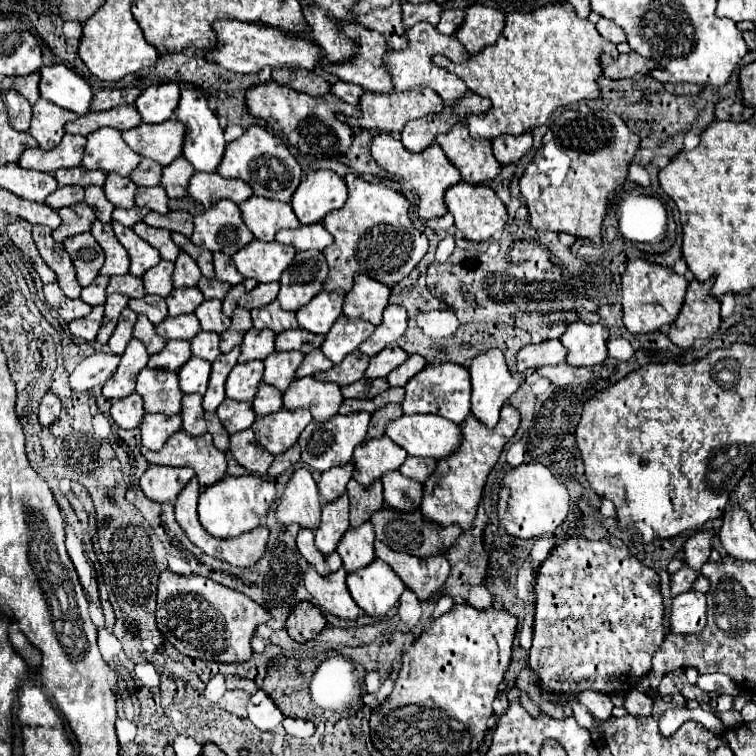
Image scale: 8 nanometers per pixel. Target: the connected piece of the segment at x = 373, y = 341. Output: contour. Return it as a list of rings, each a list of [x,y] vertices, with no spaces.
[[[389,304],[385,308],[385,314],[383,314],[383,324],[375,328],[371,338],[367,338],[359,346],[359,350],[367,356],[377,356],[383,348],[397,342],[397,338],[401,338],[405,334],[405,330],[407,330],[407,312],[405,312],[405,308]]]

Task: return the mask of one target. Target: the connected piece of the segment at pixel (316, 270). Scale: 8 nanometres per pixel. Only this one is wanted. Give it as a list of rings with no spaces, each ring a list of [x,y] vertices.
[[[307,250],[307,252],[297,252],[295,260],[289,264],[287,272],[283,272],[279,284],[281,284],[281,290],[279,290],[279,296],[277,296],[277,302],[285,308],[285,310],[299,310],[303,306],[307,306],[311,302],[311,298],[315,298],[319,294],[319,290],[323,290],[323,282],[329,274],[329,266],[327,266],[327,260],[323,256],[323,252],[319,250]]]

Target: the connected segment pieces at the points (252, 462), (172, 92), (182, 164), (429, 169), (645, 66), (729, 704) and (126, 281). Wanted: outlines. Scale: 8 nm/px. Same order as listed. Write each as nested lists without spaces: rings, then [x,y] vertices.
[[[251,428],[231,436],[231,454],[247,472],[257,476],[265,476],[273,464],[273,456],[257,444]]]
[[[161,82],[149,86],[135,102],[143,122],[159,124],[175,118],[175,108],[179,106],[179,84],[177,82]]]
[[[179,156],[175,162],[163,168],[161,186],[167,190],[169,198],[183,198],[187,196],[187,180],[195,174],[191,164],[183,156]]]
[[[375,134],[373,142],[371,142],[371,154],[373,158],[377,160],[377,164],[387,170],[389,174],[395,174],[395,176],[401,176],[403,180],[407,180],[415,190],[417,190],[417,196],[419,196],[419,216],[423,220],[431,220],[431,218],[441,218],[447,214],[447,204],[445,204],[445,192],[459,184],[461,182],[461,176],[459,176],[459,170],[447,160],[445,152],[439,148],[439,144],[433,144],[429,146],[427,150],[419,152],[419,154],[413,154],[409,150],[403,148],[401,140],[393,134]]]
[[[637,52],[619,54],[617,60],[609,60],[607,56],[603,56],[601,64],[603,64],[603,74],[607,78],[613,78],[613,80],[633,78],[639,72],[649,72],[651,70],[651,60],[645,60]]]
[[[719,696],[719,698],[711,698],[709,706],[713,712],[727,712],[733,708],[733,698],[731,696]]]
[[[125,274],[125,276],[113,276],[109,280],[109,286],[107,286],[107,296],[111,294],[127,294],[129,298],[145,298],[145,288],[143,288],[143,280],[141,278],[135,278],[131,274]]]

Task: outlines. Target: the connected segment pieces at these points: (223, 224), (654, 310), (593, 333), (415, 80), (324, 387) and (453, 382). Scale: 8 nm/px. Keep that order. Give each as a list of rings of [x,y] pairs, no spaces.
[[[219,200],[205,214],[195,216],[195,230],[191,242],[211,252],[225,252],[233,256],[245,244],[249,244],[255,236],[243,224],[243,214],[239,206],[231,200]]]
[[[629,260],[627,270],[621,276],[621,296],[623,296],[623,322],[631,334],[651,334],[663,326],[671,326],[679,308],[683,306],[683,296],[687,294],[687,280],[675,270],[663,268],[659,264],[649,264],[645,260]]]
[[[573,322],[561,336],[563,346],[569,350],[567,364],[571,366],[595,366],[607,358],[609,328],[603,324]]]
[[[419,22],[413,28],[407,30],[407,38],[409,38],[409,48],[401,50],[401,52],[387,52],[385,60],[387,60],[387,68],[391,72],[393,78],[393,86],[395,90],[411,90],[411,88],[431,88],[435,90],[445,102],[455,102],[457,98],[463,98],[469,94],[469,88],[465,86],[465,82],[461,78],[457,78],[453,72],[439,68],[433,64],[433,54],[443,54],[447,56],[451,62],[461,64],[467,62],[471,58],[471,54],[463,48],[463,44],[455,38],[455,36],[445,36],[439,30],[435,30],[429,22]]]
[[[297,378],[283,394],[283,404],[287,410],[307,408],[313,414],[313,420],[327,422],[339,412],[343,396],[337,384],[319,382],[315,378]]]
[[[439,364],[433,370],[425,366],[417,376],[409,380],[405,386],[405,400],[401,404],[405,414],[437,414],[443,418],[449,418],[451,422],[463,424],[467,416],[471,414],[471,382],[469,382],[469,370],[459,364]]]

